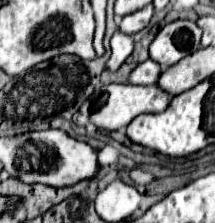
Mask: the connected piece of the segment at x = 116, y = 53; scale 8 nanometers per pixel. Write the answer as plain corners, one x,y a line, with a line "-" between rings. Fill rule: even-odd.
121,31
111,37
111,57
105,63
107,71
117,71
125,59
133,53
133,39

